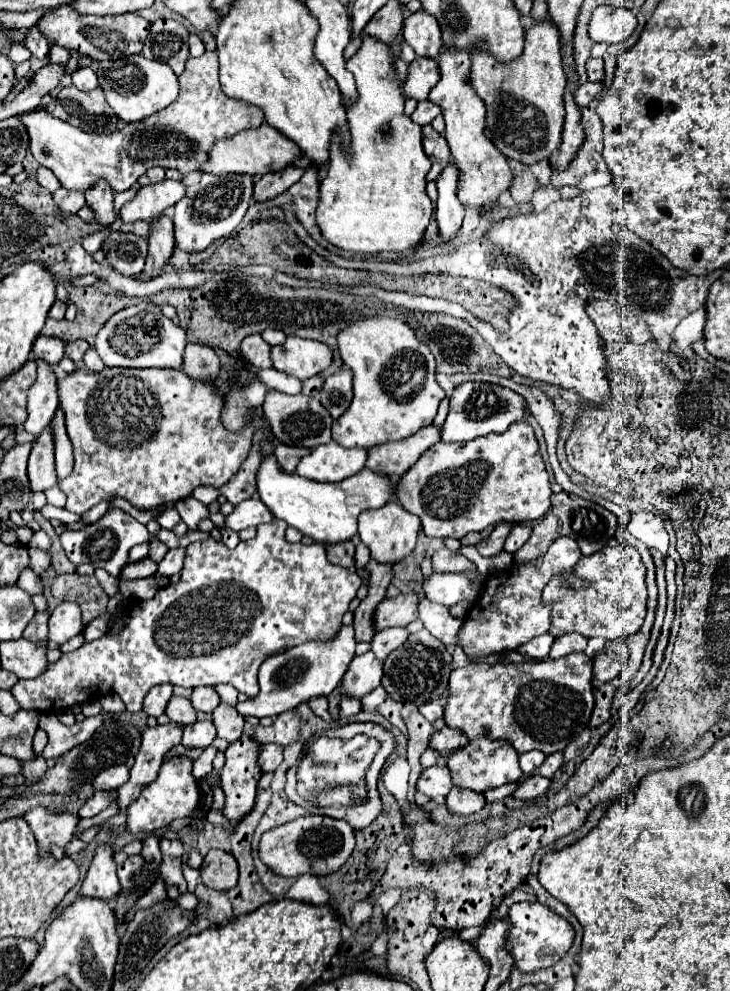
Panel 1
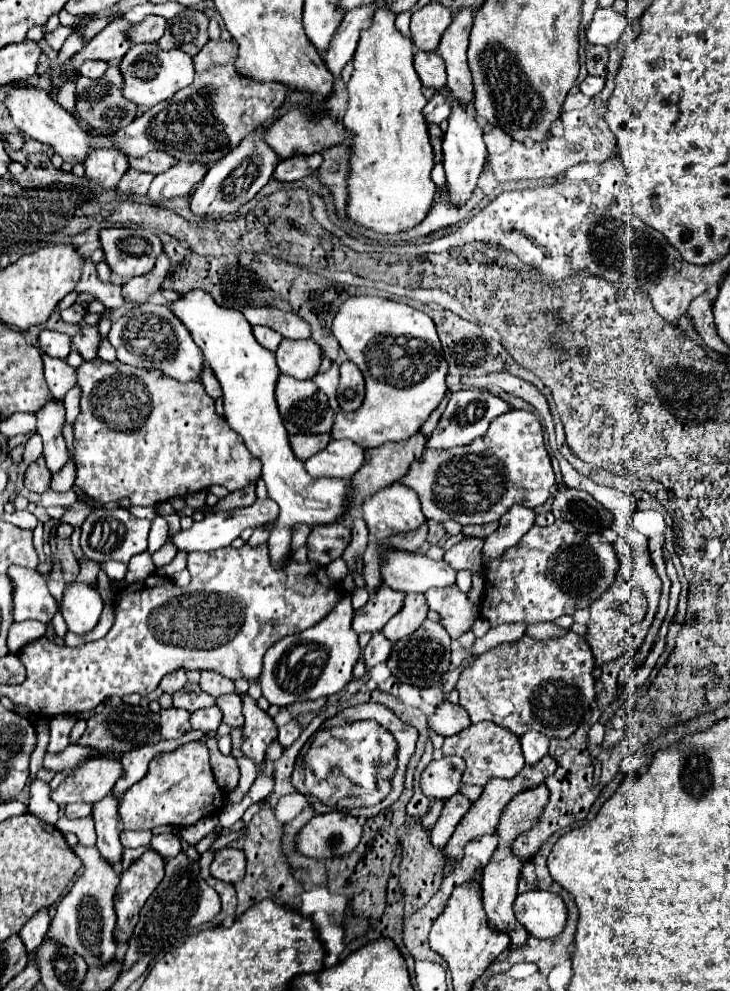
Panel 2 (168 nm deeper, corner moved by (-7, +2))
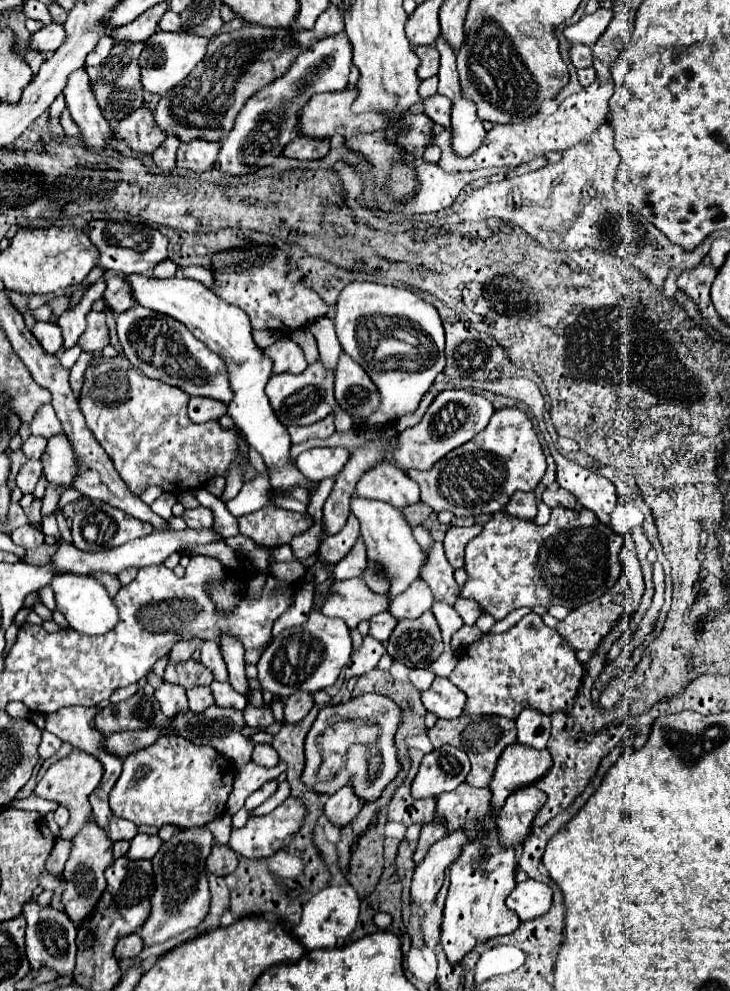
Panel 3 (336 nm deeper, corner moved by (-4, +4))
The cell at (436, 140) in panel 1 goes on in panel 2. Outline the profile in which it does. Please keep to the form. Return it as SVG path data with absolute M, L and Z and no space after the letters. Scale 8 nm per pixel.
M428 125L428 133L430 133L432 149L434 149L434 161L440 163L442 161L442 129L436 125Z

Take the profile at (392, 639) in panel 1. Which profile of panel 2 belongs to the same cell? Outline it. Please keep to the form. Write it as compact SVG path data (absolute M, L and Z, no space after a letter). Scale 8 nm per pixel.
M408 593L404 599L404 607L384 625L384 635L390 641L398 641L402 637L412 635L422 621L426 619L428 613L428 605L422 593Z

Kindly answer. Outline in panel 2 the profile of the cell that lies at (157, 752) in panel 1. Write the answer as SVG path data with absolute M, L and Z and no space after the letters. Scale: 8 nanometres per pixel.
M170 707L170 709L160 709L160 727L162 727L162 739L172 739L172 737L182 737L188 733L190 727L190 713L186 709Z

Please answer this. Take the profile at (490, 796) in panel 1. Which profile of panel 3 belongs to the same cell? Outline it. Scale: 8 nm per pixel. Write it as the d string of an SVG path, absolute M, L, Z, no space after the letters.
M461 783L457 789L443 793L437 799L435 817L445 819L447 831L465 827L471 839L471 843L463 847L459 859L451 865L451 885L443 909L441 945L451 965L461 963L461 959L479 943L509 935L521 923L517 913L505 905L507 893L515 887L515 849L503 849L499 845L489 799L489 789L477 789L467 783Z

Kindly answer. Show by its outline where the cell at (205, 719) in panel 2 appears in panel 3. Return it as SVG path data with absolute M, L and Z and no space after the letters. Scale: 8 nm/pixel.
M209 687L189 689L187 699L189 699L189 711L193 711L193 713L203 713L205 709L209 709L215 703Z

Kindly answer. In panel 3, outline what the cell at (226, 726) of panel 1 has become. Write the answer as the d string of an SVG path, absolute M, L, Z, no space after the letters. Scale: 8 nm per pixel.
M213 681L211 693L215 697L215 705L219 705L219 707L229 707L229 709L237 709L237 711L243 711L247 707L247 699L243 695L239 695L229 683Z

